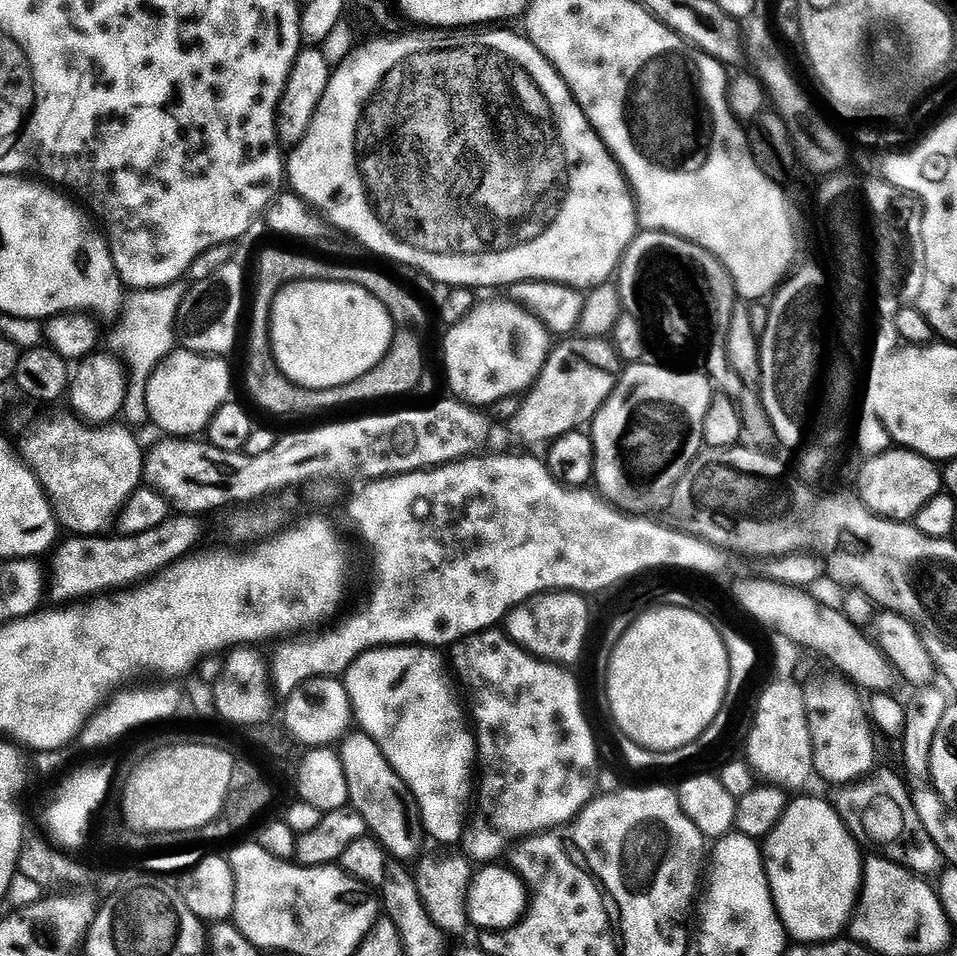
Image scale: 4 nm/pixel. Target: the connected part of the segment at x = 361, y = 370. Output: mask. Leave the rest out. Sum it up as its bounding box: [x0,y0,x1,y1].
[270,280,394,390]

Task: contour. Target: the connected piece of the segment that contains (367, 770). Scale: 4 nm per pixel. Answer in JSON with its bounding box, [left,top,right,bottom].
[338,730,426,862]

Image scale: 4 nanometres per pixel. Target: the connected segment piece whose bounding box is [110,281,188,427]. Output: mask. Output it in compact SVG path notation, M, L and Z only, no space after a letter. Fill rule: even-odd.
M176 281L162 288L133 291L123 307L120 326L116 327L110 336L112 343L120 344L124 349L122 356L129 370L129 385L122 411L123 419L126 418L129 425L138 427L149 421L149 406L146 402L148 380L157 365L175 349L176 318L187 289L185 283Z

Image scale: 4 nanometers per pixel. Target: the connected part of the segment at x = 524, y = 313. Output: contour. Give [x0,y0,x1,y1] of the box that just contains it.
[444,299,550,406]

